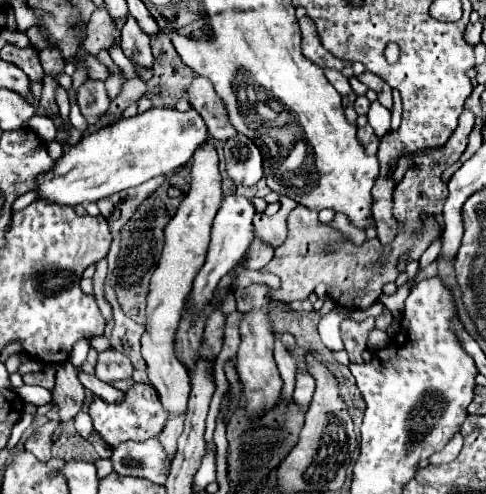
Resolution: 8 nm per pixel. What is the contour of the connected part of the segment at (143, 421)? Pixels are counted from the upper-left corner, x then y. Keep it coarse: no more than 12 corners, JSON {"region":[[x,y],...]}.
{"region":[[149,384],[91,400],[95,430],[117,446],[159,436],[167,410]]}

